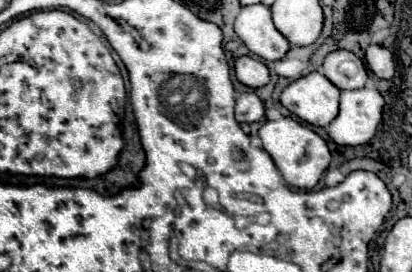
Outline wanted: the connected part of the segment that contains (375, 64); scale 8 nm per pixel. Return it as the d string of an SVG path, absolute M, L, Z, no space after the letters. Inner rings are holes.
M368 45L366 63L378 79L392 79L394 77L394 57L386 47Z

